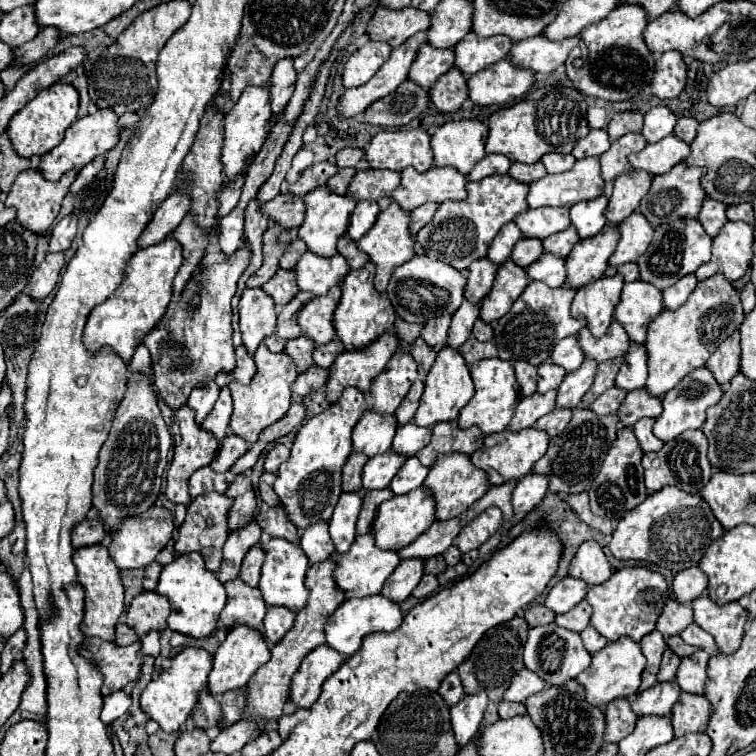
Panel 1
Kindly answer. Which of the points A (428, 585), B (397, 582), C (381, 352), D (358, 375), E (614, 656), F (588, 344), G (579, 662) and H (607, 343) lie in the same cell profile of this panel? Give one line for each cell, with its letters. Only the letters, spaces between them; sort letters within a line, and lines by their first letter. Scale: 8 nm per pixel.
A
B
C D
E
F H
G

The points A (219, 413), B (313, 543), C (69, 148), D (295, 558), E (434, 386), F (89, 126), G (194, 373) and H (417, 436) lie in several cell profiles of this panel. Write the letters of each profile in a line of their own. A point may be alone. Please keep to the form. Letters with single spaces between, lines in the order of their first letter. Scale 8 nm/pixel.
A
B
C F
D
E
G
H

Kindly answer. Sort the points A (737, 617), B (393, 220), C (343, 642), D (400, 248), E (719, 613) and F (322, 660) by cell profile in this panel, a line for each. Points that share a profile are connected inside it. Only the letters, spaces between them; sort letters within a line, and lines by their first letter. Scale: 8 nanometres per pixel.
A E
B D
C
F

